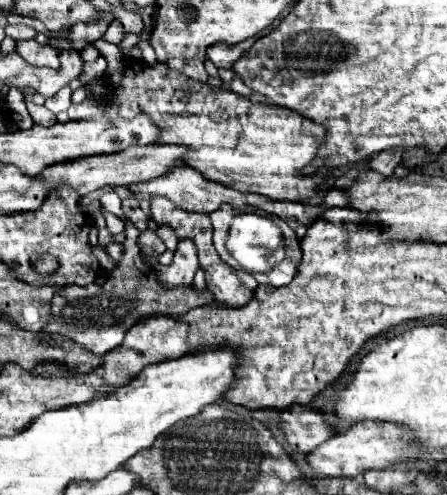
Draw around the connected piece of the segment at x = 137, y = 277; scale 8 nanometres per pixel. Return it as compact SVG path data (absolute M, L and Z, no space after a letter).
M123 220L126 224L126 242L124 242L124 252L122 252L122 260L118 262L120 266L112 272L112 276L104 282L104 286L100 284L88 284L88 286L66 286L64 290L60 290L54 300L52 300L52 320L46 324L46 328L42 328L44 334L52 336L56 342L64 338L72 338L74 342L82 344L84 348L92 350L94 354L106 354L110 350L114 350L122 340L124 340L124 334L130 326L134 326L138 320L146 318L146 316L152 316L152 314L162 314L162 316L180 316L196 306L204 306L208 302L212 302L212 292L208 288L204 290L196 290L194 286L176 286L176 288L164 288L160 286L160 280L156 276L156 270L150 262L146 262L146 258L142 258L140 254L140 248L136 244L138 236L140 236L140 230L130 222L130 220Z

